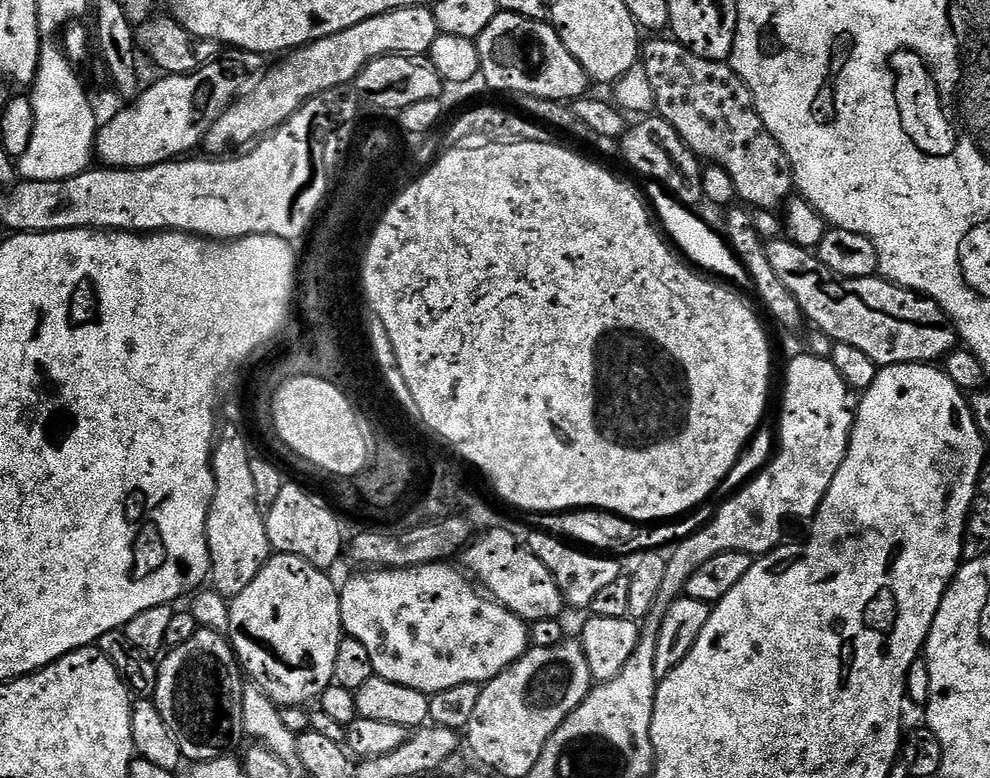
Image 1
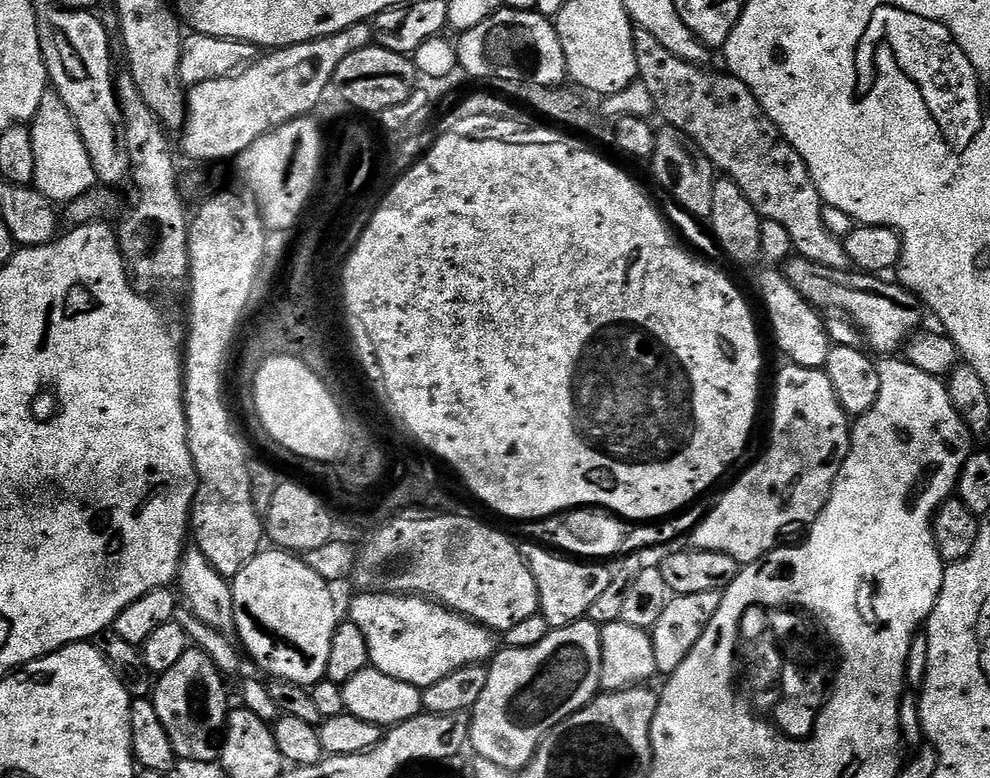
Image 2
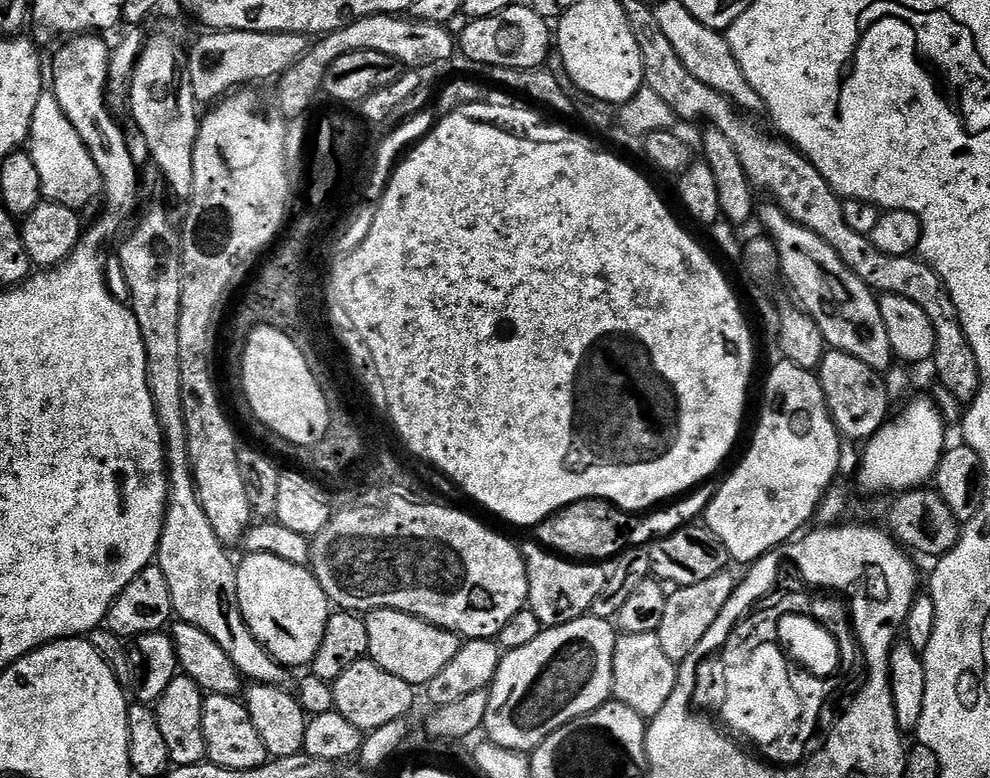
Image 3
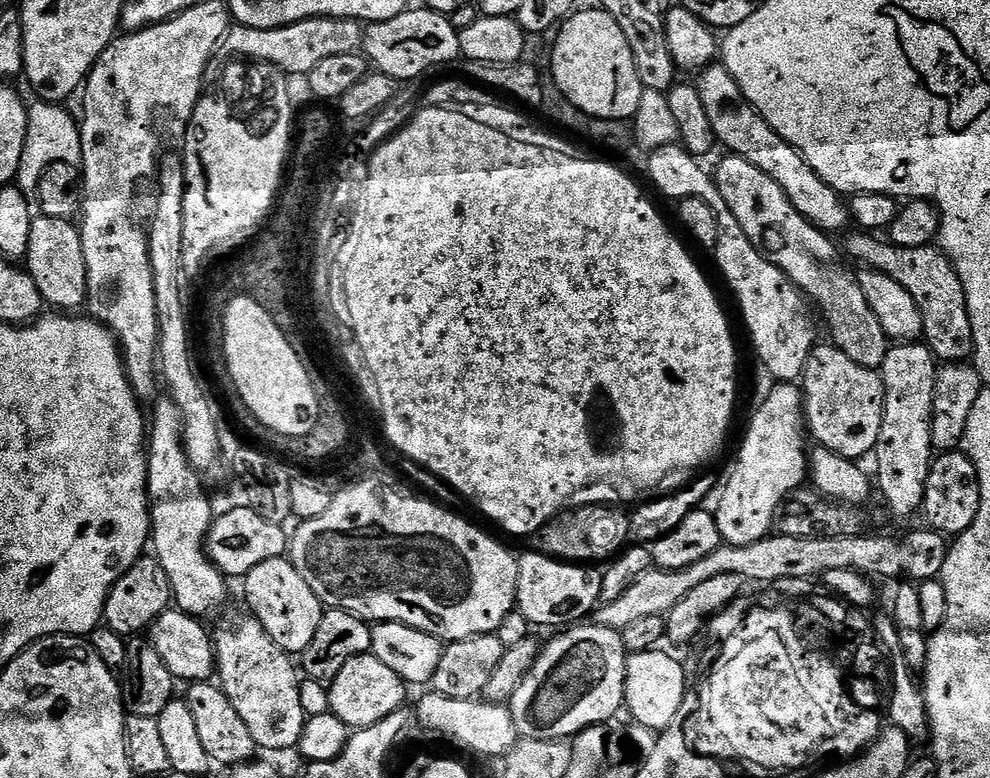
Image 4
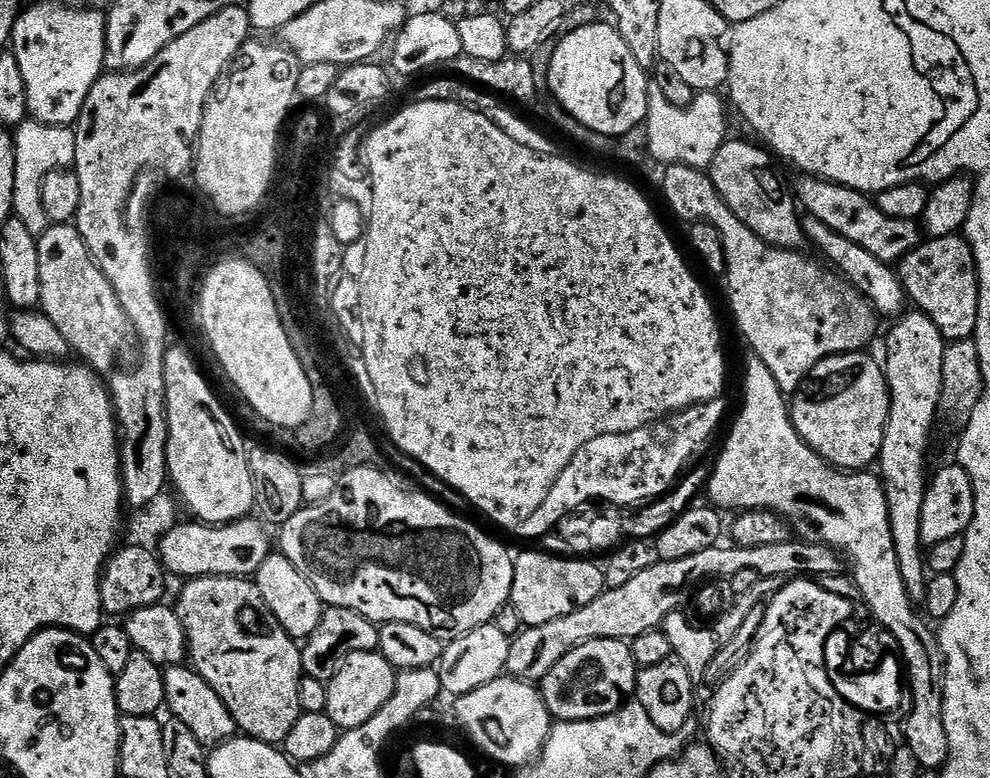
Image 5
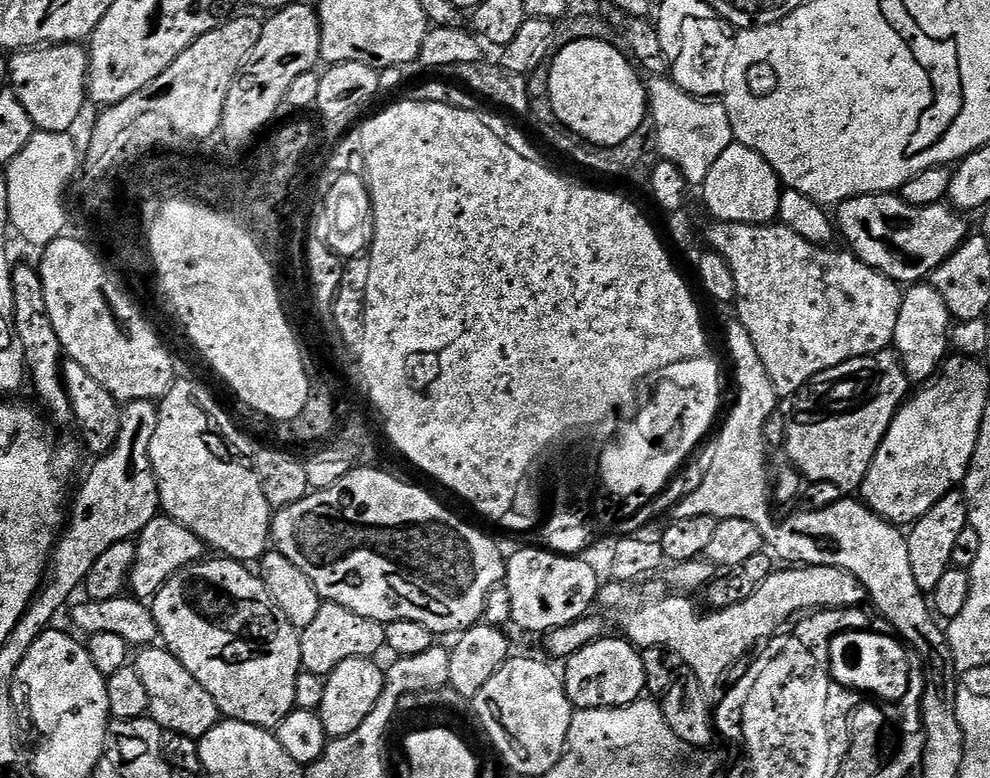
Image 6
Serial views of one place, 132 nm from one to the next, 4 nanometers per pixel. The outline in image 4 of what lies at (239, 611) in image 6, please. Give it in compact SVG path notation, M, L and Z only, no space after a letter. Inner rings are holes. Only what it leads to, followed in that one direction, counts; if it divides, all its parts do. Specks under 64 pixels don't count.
M251 614L222 621L220 629L214 632L214 643L218 683L242 722L246 722L257 749L265 748L268 752L295 749L302 738L306 717L298 698L301 677L297 665L296 668L292 665L293 657L276 645Z

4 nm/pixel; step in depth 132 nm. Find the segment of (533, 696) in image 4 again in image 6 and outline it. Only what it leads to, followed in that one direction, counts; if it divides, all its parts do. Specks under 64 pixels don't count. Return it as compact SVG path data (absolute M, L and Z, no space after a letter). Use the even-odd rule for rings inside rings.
M601 638L582 646L582 650L567 657L565 664L568 665L562 668L562 679L573 709L621 708L645 695L646 670L636 645L624 638L608 639Z

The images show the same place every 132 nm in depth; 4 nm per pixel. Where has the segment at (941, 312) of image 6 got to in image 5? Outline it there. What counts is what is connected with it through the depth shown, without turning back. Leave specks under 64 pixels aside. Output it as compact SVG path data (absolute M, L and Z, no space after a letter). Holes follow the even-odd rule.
M919 310L905 311L895 321L888 332L888 357L883 357L884 377L890 390L890 414L882 438L882 450L878 461L878 475L884 486L886 502L890 510L890 534L894 534L894 554L898 554L898 570L902 570L902 582L906 582L906 594L913 604L923 605L930 579L926 571L926 546L922 542L922 502L926 498L930 467L928 468L928 447L932 444L932 427L936 416L941 415L940 399L942 398L942 366L946 347L944 336Z

